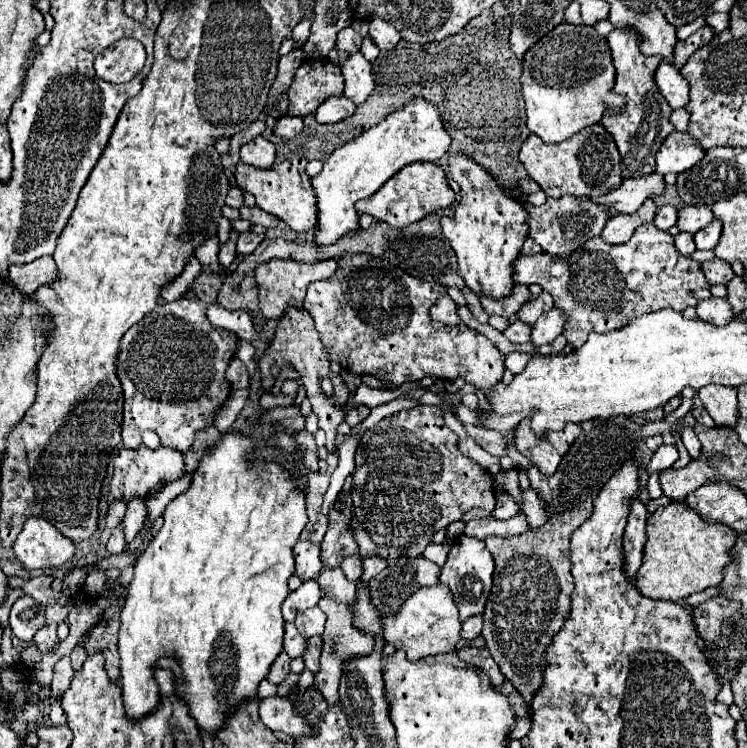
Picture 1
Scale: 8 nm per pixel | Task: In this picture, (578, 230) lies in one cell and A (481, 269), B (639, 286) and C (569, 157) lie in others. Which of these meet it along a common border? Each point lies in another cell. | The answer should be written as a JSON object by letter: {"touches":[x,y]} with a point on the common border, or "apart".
{"A":{"touches":[528,216]},"B":{"touches":[571,251]},"C":{"touches":[568,194]}}

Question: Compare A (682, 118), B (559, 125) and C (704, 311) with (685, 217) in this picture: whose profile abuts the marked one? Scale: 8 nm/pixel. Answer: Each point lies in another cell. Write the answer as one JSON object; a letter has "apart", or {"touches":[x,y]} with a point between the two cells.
{"A":"apart","B":"apart","C":"apart"}

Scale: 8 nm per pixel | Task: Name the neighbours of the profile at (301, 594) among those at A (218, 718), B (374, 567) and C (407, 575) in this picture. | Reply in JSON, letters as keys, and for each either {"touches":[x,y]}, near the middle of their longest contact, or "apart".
{"A":{"touches":[281,607]},"B":"apart","C":"apart"}

